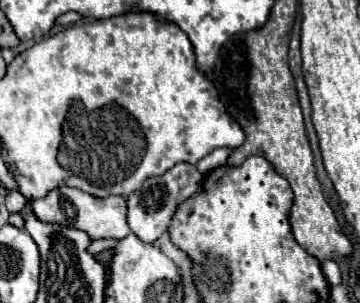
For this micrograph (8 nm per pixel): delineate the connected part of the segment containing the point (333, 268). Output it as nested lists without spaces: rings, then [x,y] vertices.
[[[332,260],[322,262],[322,271],[330,286],[341,284],[341,272],[338,264]]]

